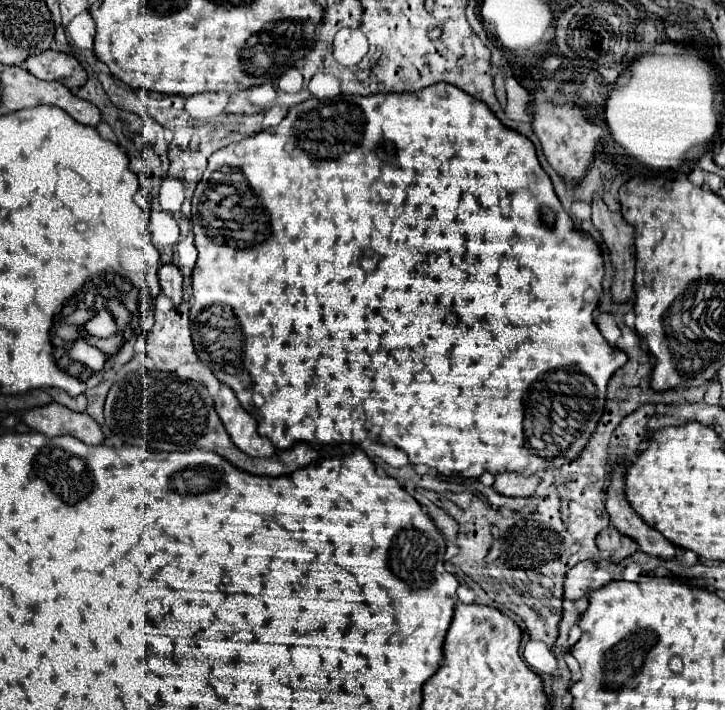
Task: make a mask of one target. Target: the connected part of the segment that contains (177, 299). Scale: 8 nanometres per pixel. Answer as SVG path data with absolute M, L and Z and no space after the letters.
M165 263L161 269L159 269L159 285L161 285L161 291L173 301L173 305L177 307L183 299L183 277L181 277L181 271L177 265L173 263Z

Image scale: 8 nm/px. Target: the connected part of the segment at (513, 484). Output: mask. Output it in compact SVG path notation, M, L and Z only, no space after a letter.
M497 473L493 487L505 497L533 497L539 485L539 477L523 477L519 473Z

